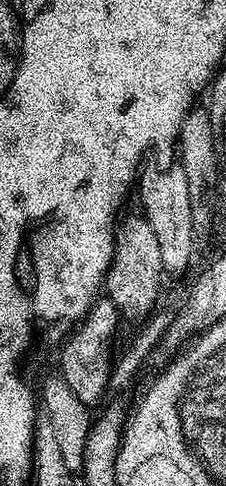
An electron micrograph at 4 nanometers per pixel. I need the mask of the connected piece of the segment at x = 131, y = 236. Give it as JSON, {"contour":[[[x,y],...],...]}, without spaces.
{"contour":[[[129,216],[118,223],[115,231],[114,252],[104,280],[104,293],[120,315],[127,321],[145,317],[155,306],[165,271],[161,262],[158,241],[145,217]]]}

